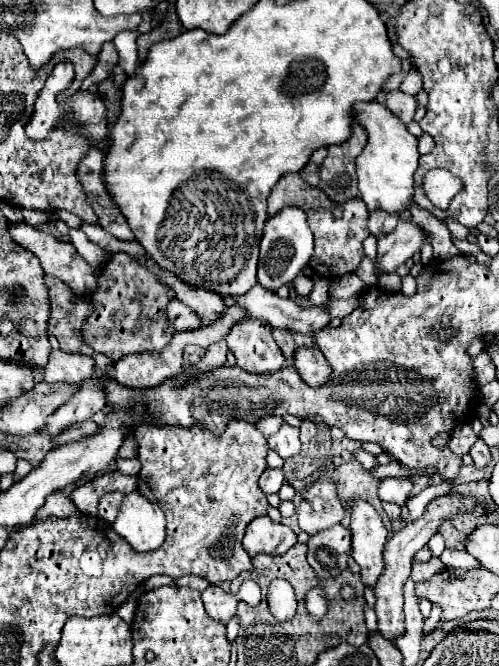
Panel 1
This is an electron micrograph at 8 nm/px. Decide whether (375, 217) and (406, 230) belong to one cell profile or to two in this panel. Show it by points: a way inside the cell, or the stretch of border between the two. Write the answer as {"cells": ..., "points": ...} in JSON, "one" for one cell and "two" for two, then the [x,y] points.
{"cells":"two","points":[[378,238],[380,236],[385,236],[386,234],[390,234],[390,232],[393,232],[396,229],[396,226],[398,225],[400,216]]}

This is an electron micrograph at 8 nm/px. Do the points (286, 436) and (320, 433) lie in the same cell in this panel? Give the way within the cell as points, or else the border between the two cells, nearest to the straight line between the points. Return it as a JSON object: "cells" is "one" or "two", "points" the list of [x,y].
{"cells":"two","points":[[283,459],[288,459],[297,456],[300,453],[301,440],[299,437],[299,428]]}

